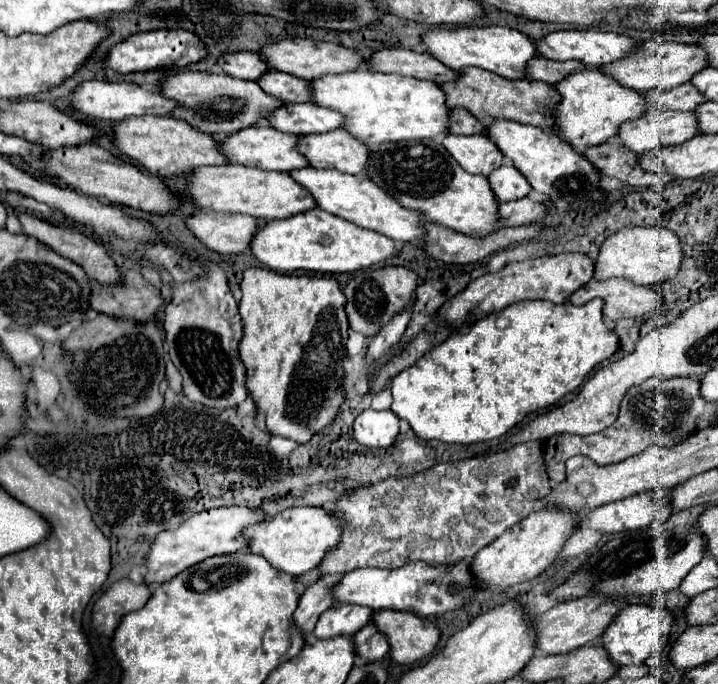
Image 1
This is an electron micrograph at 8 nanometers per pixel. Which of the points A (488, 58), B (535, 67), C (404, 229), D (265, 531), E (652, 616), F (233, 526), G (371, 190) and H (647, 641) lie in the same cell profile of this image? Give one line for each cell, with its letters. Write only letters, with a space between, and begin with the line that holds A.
A
B
C G
D
E H
F

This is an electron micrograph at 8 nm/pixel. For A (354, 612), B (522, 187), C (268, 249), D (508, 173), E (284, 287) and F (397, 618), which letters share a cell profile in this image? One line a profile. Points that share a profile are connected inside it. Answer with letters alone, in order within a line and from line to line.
A
B D
C
E
F

